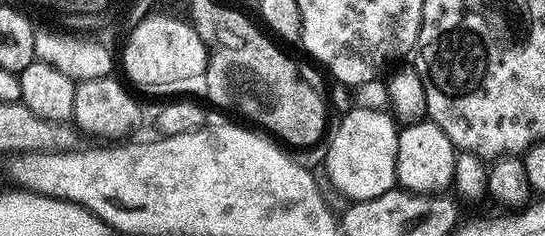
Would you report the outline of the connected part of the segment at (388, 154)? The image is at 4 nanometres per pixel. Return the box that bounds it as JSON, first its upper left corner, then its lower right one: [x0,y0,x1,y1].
[325,106,399,201]

